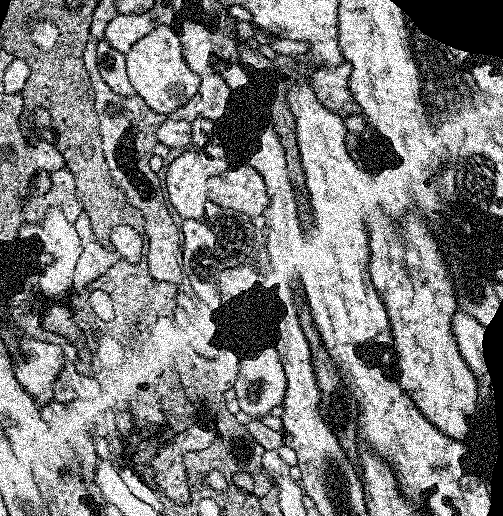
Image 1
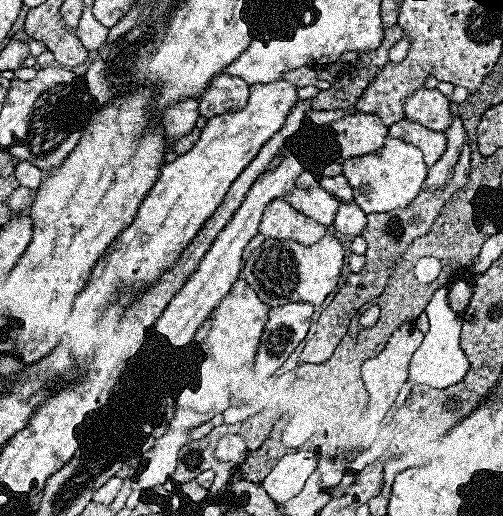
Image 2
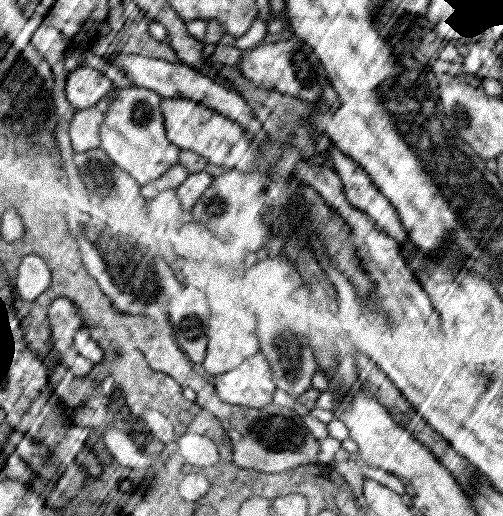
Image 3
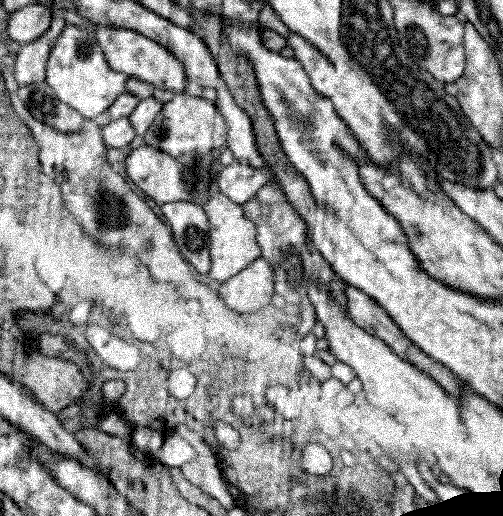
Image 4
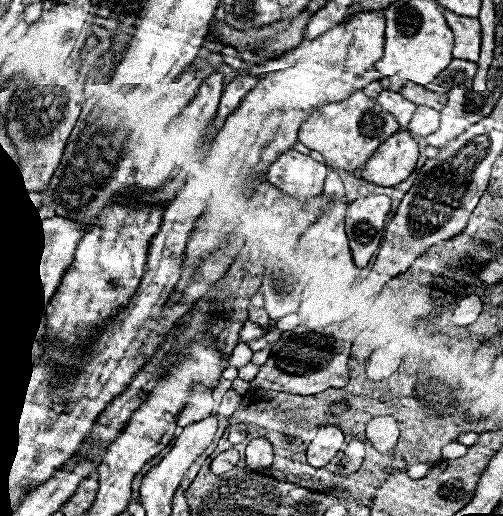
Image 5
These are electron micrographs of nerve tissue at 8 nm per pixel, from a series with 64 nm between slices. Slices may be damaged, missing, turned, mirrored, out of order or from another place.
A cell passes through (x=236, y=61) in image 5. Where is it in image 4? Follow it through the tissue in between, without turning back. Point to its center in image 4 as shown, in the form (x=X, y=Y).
(x=272, y=41)

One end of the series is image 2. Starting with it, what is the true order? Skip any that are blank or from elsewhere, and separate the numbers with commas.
2, 1, 4, 3, 5

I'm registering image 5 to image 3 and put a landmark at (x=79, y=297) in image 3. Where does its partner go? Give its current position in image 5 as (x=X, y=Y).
(x=492, y=215)

